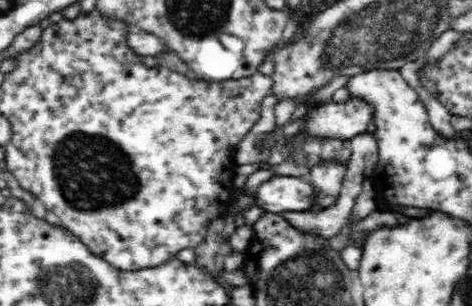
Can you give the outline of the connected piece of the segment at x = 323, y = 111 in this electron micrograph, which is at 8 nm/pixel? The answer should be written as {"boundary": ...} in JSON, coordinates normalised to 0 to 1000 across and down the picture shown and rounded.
{"boundary":[[[752,310],[733,330],[697,330],[663,366],[638,428],[655,441],[718,451],[739,464],[761,438],[778,435],[778,412],[790,395],[790,343]]]}

